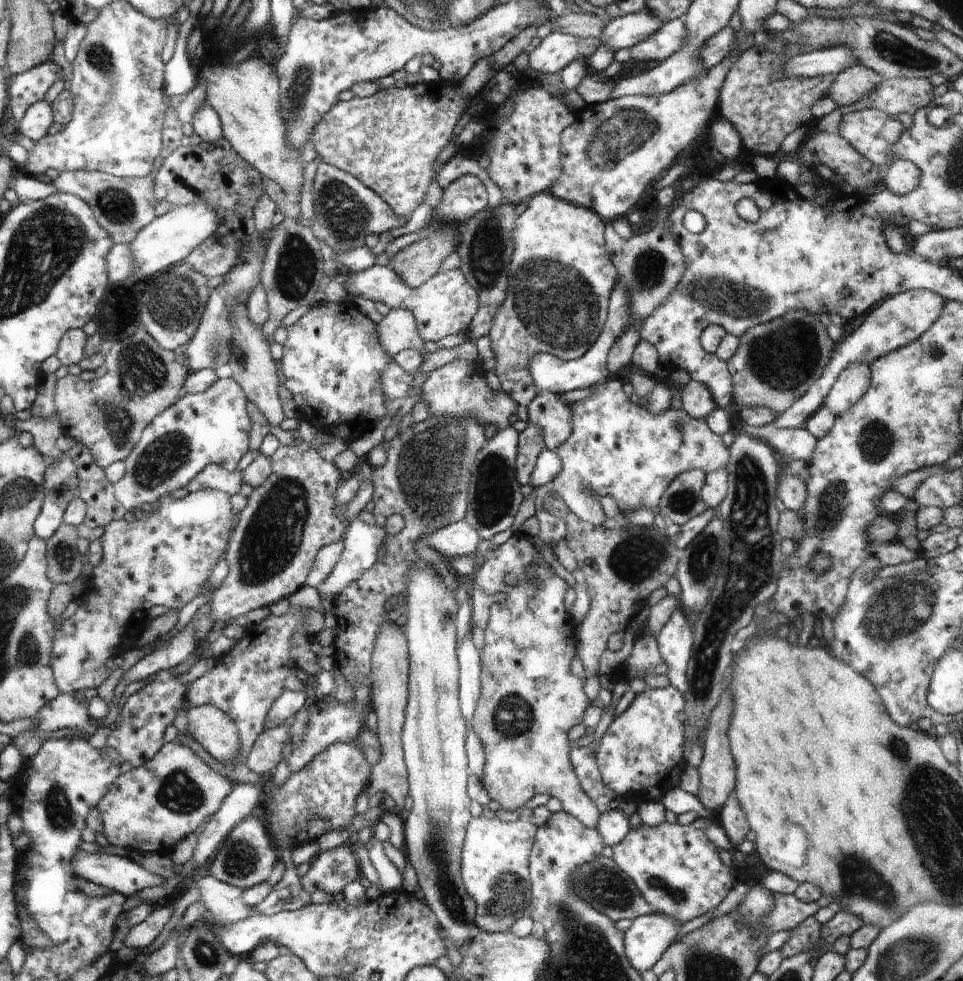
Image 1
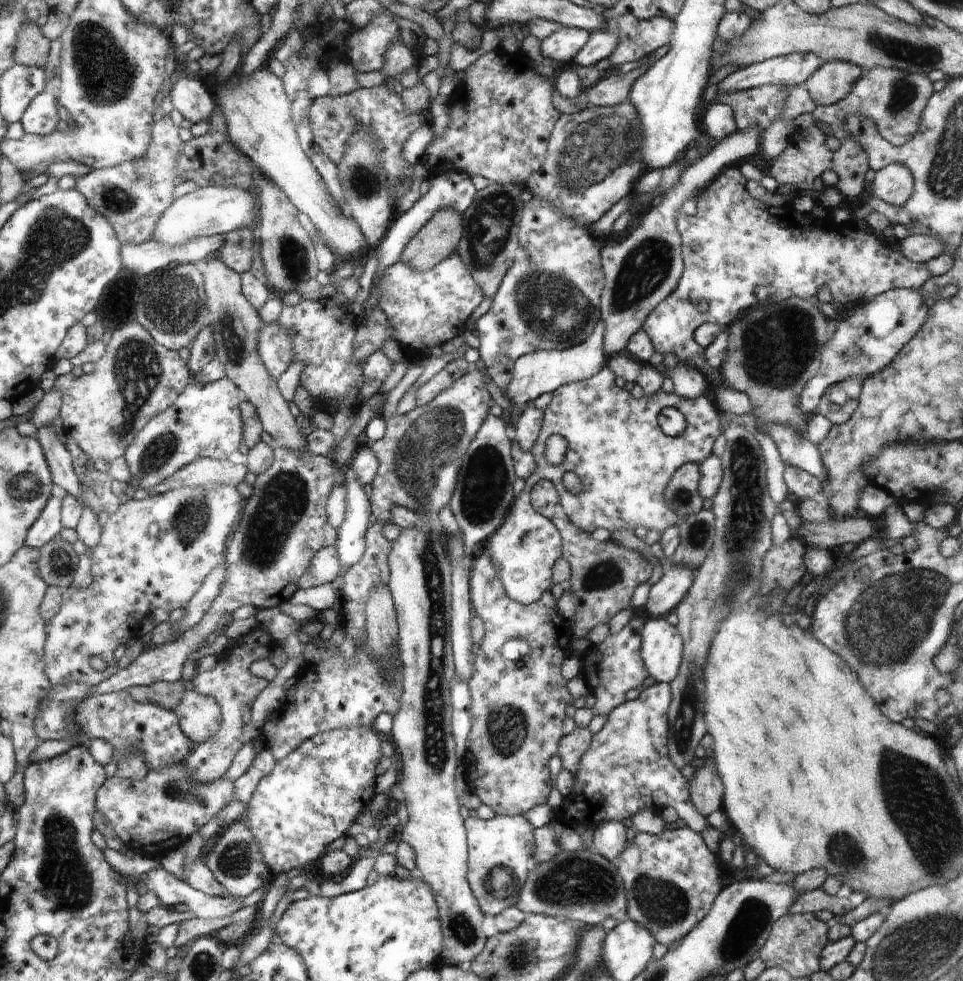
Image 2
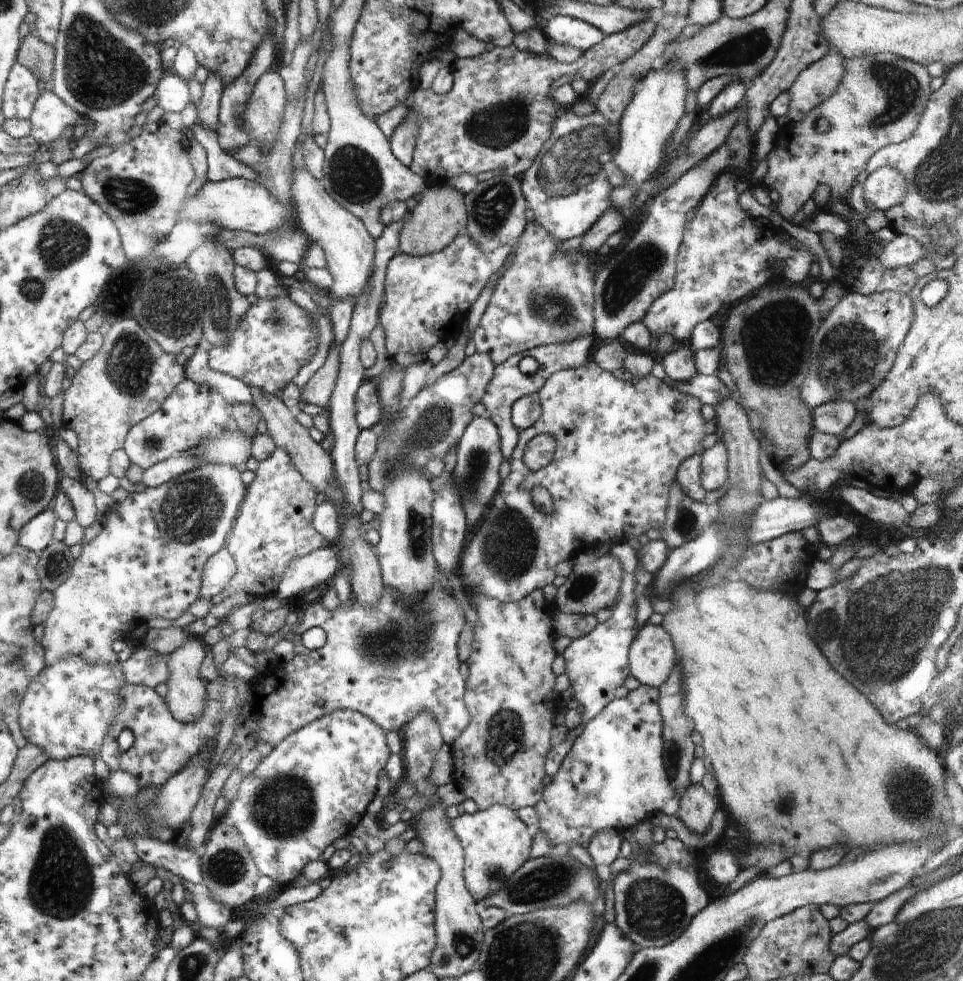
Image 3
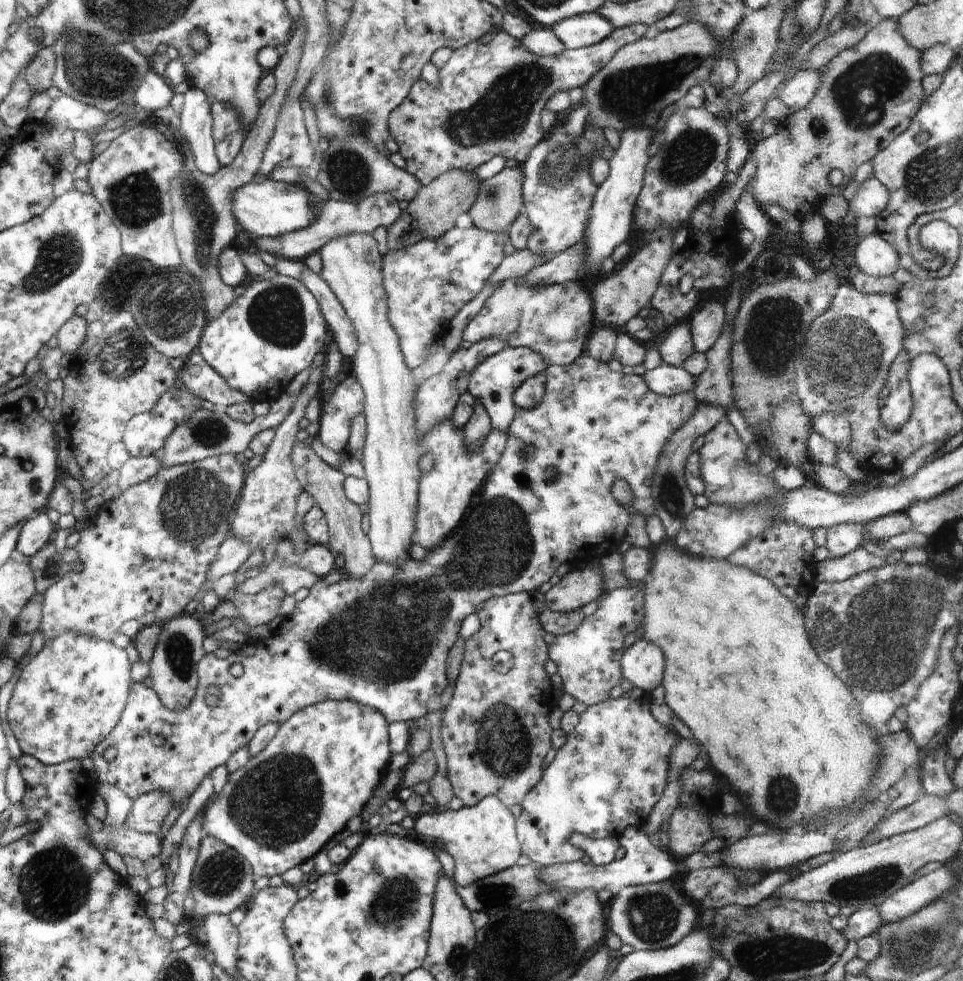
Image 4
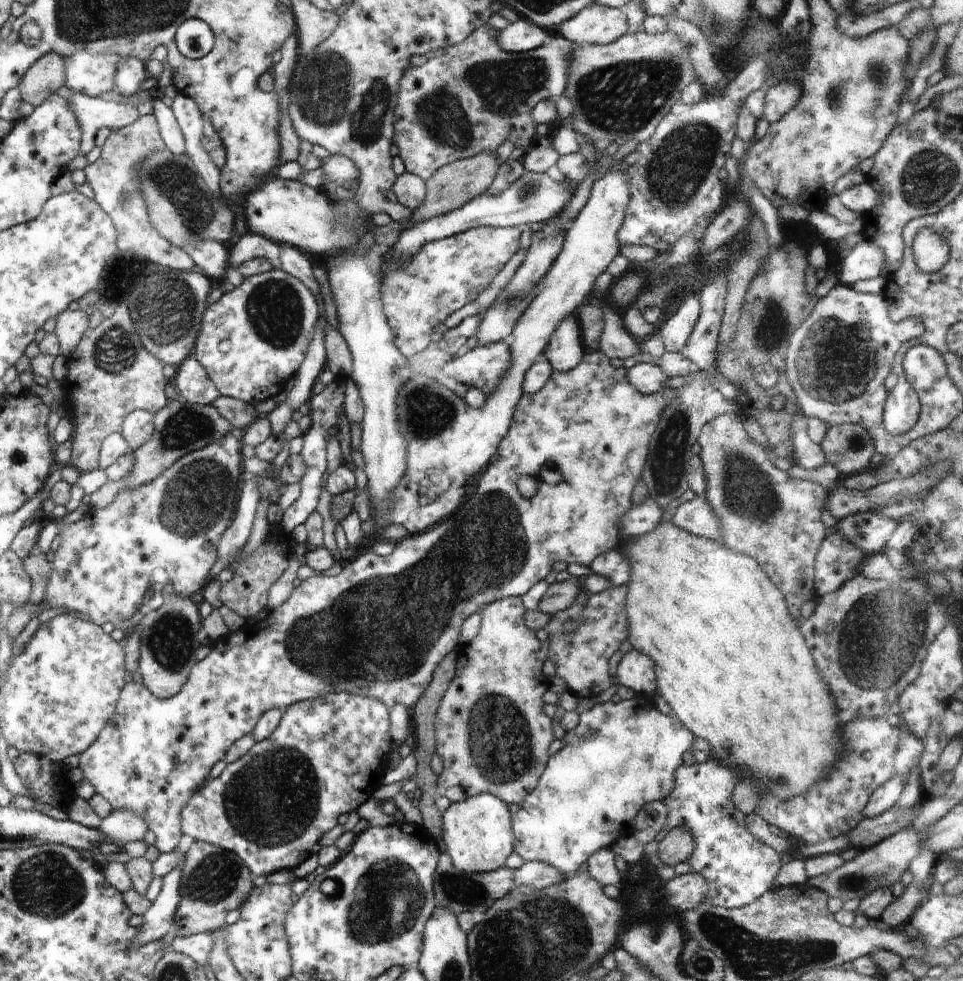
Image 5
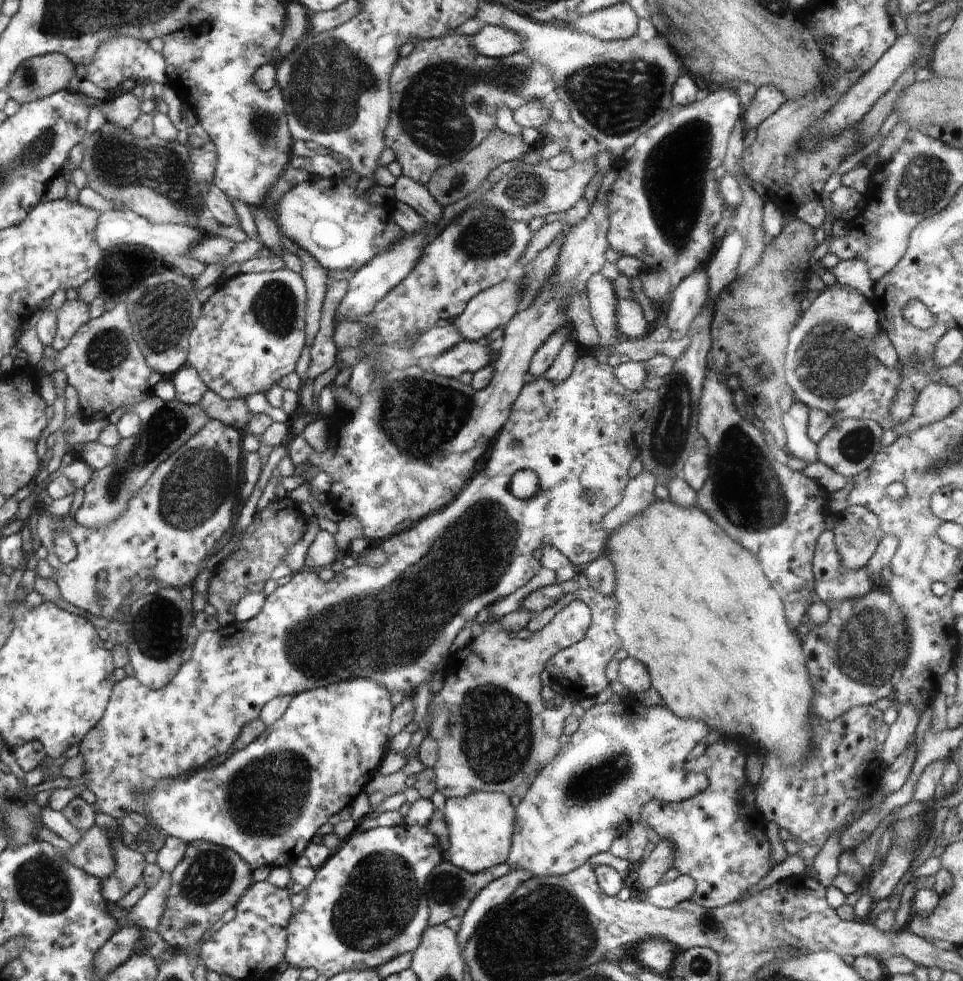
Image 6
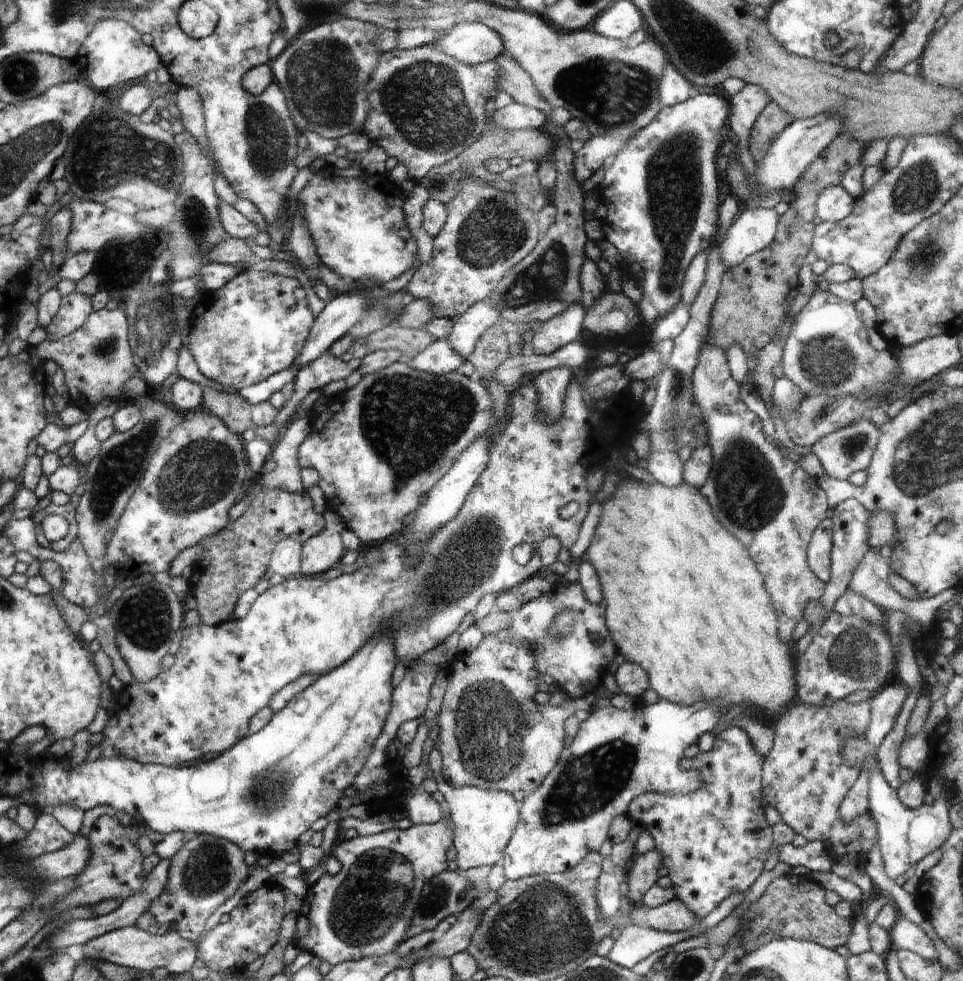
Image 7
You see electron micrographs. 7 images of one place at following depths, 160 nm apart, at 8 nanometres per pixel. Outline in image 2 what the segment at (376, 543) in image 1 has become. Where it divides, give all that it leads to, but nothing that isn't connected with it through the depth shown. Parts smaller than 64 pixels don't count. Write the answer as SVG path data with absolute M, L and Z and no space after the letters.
M344 466L347 490L344 522L337 528L335 547L341 566L356 566L365 555L370 528L370 501L358 484L350 466Z

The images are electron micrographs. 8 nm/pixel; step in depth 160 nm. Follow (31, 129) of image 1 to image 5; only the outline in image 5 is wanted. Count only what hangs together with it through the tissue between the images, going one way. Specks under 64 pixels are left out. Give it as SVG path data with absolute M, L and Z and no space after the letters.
M74 93L67 98L71 111L82 132L80 153L86 155L95 146L94 138L100 128L121 129L138 117L137 107L130 100L105 100L101 97L89 97L82 93Z

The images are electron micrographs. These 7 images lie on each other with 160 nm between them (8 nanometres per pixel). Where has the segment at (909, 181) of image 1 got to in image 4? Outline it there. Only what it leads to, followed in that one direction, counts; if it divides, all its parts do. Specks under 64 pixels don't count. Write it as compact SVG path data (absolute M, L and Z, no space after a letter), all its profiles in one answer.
M876 177L868 178L862 182L858 192L849 201L851 217L878 216L886 208L889 201L889 192L885 184Z

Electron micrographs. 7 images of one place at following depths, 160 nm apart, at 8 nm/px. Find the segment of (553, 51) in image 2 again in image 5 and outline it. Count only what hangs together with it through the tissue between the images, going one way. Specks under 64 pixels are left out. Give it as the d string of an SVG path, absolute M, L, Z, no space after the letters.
M592 3L560 26L560 34L578 45L607 45L627 33L627 18L621 9Z

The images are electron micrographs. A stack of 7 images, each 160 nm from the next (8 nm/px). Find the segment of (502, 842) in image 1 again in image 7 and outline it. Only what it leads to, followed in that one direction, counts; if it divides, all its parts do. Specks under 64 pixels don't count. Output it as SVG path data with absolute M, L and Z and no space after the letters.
M438 776L438 780L435 781L438 782L438 790L442 792L446 804L448 804L448 814L446 816L453 826L453 844L456 848L457 868L468 870L468 868L486 864L488 866L501 864L506 845L512 836L514 827L520 820L521 803L514 799L512 793L506 791L481 789L470 785L456 788L446 782L446 779L442 776Z

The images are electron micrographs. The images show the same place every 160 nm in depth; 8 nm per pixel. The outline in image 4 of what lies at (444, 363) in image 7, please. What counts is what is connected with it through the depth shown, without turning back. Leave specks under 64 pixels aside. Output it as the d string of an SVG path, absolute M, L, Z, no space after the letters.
M505 346L500 352L483 360L475 371L471 374L467 391L474 396L476 401L480 401L487 410L491 423L497 431L507 432L514 420L516 406L513 403L515 389L524 381L544 374L547 369L547 362L543 356L536 351L526 347Z

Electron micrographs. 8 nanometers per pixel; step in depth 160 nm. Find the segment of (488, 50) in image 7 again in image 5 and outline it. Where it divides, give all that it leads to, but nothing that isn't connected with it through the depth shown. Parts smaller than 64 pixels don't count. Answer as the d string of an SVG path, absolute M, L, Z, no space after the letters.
M524 18L499 31L498 37L500 46L509 53L528 52L548 44L552 39L543 28Z

